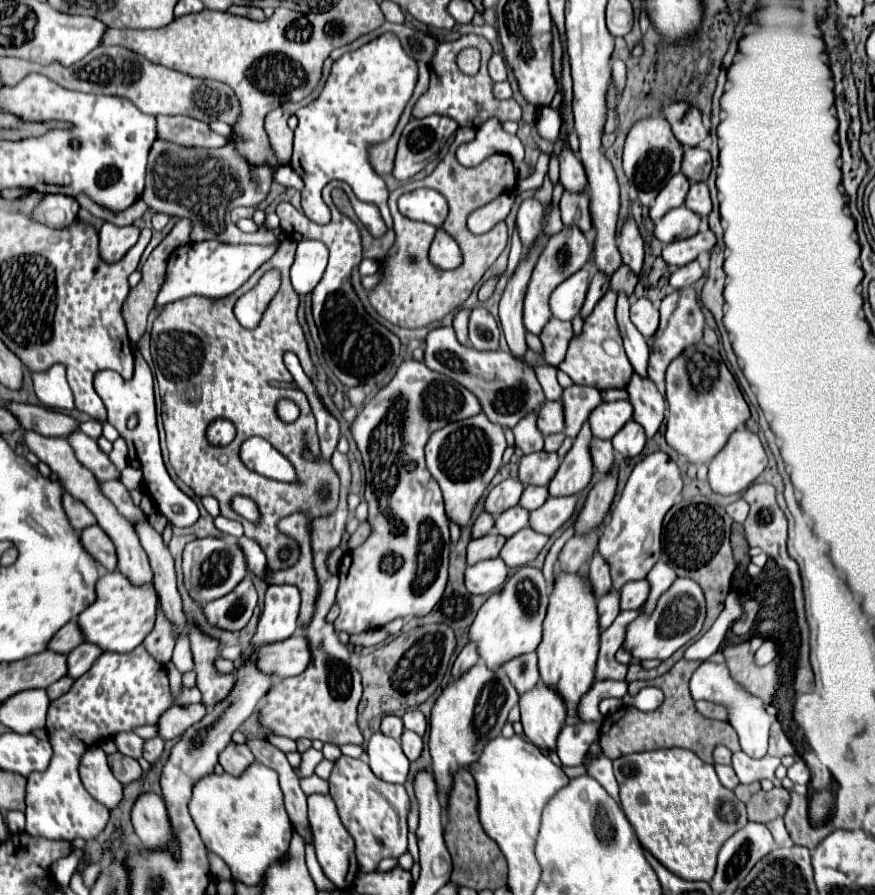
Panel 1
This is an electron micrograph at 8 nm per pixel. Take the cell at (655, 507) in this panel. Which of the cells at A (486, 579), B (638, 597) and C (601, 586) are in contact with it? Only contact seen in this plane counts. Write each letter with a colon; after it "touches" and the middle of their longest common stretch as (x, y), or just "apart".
A: apart
B: touches (632, 580)
C: touches (608, 565)

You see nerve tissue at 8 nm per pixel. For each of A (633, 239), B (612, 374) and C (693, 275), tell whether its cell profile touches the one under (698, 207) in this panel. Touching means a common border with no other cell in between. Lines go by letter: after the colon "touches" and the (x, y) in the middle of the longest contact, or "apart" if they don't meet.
A: apart
B: apart
C: apart

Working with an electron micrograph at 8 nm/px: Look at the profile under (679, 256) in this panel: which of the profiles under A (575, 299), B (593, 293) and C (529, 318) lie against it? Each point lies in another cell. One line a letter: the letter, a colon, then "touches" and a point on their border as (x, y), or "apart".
A: apart
B: apart
C: apart

